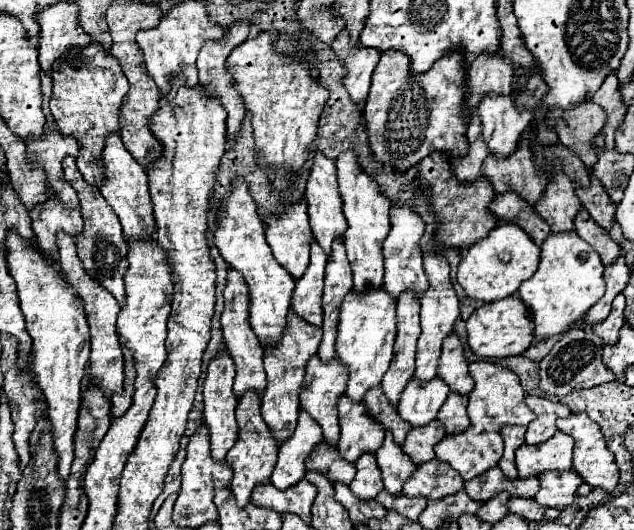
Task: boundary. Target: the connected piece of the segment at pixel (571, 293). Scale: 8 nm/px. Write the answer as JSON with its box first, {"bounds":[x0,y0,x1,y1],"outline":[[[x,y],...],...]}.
{"bounds":[519,231,605,339],"outline":[[[577,231],[551,233],[541,245],[541,261],[537,273],[523,281],[519,297],[529,307],[535,321],[535,339],[545,339],[563,333],[573,321],[581,319],[605,293],[603,261],[599,253],[583,241]]]}

